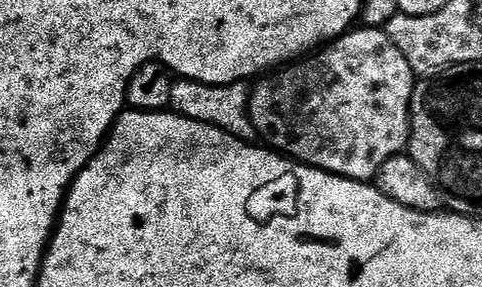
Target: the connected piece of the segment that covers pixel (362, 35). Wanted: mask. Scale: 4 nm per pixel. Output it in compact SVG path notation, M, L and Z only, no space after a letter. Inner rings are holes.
M352 28L347 33L342 34L340 38L336 38L334 42L324 45L318 52L292 61L274 72L264 73L254 83L256 86L252 85L250 87L247 112L251 119L252 131L256 135L259 133L264 138L260 139L278 153L294 161L301 162L305 166L316 166L318 170L327 170L330 174L339 174L343 178L352 178L355 182L370 183L372 180L378 179L385 160L402 154L408 149L411 140L411 97L415 91L416 81L417 77L410 68L409 60L405 60L405 56L398 51L397 46L393 44L393 40L387 35L386 29Z

